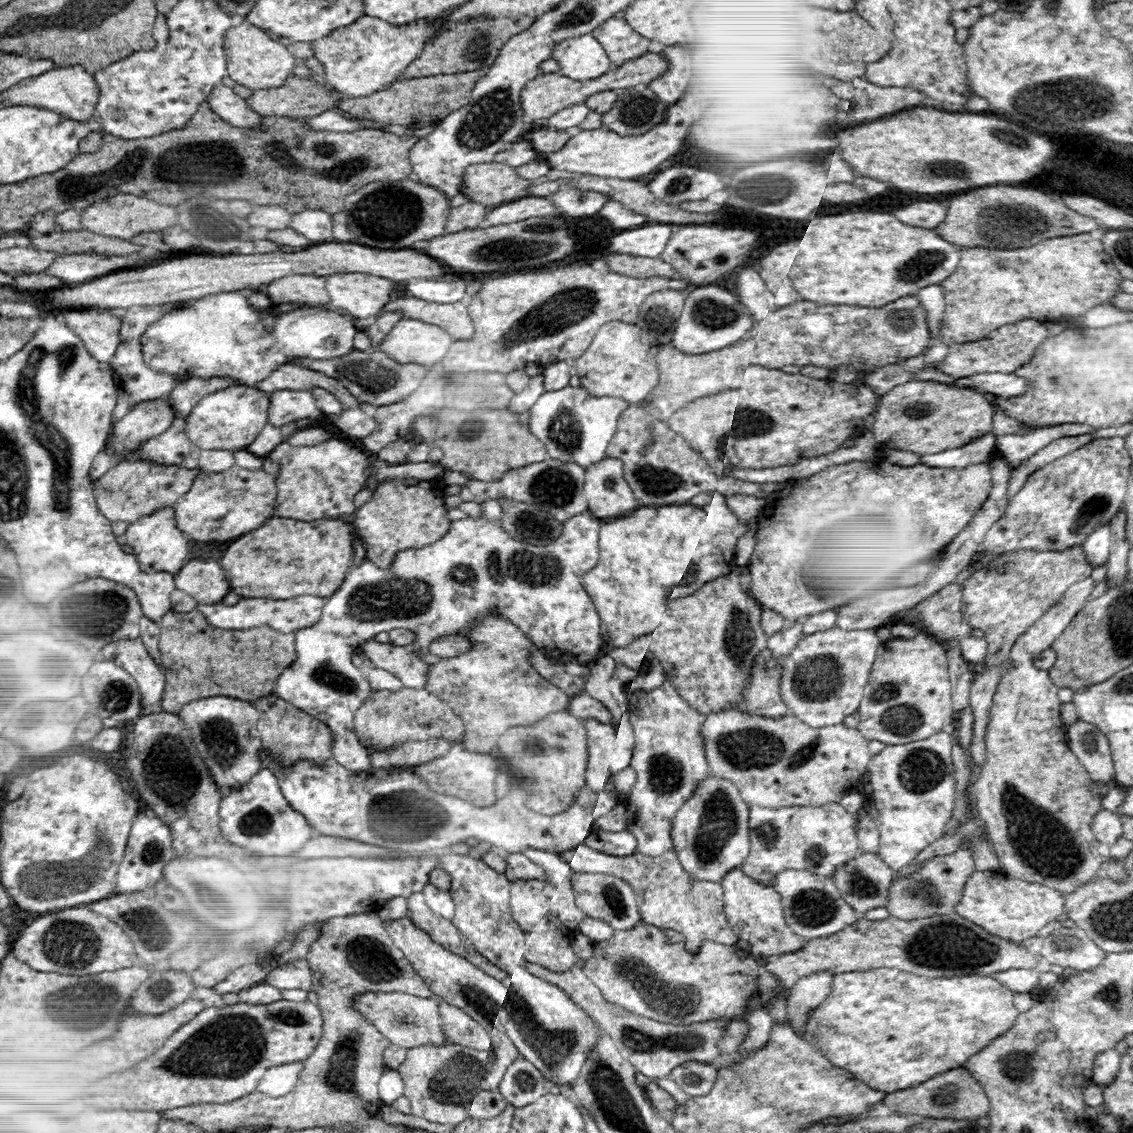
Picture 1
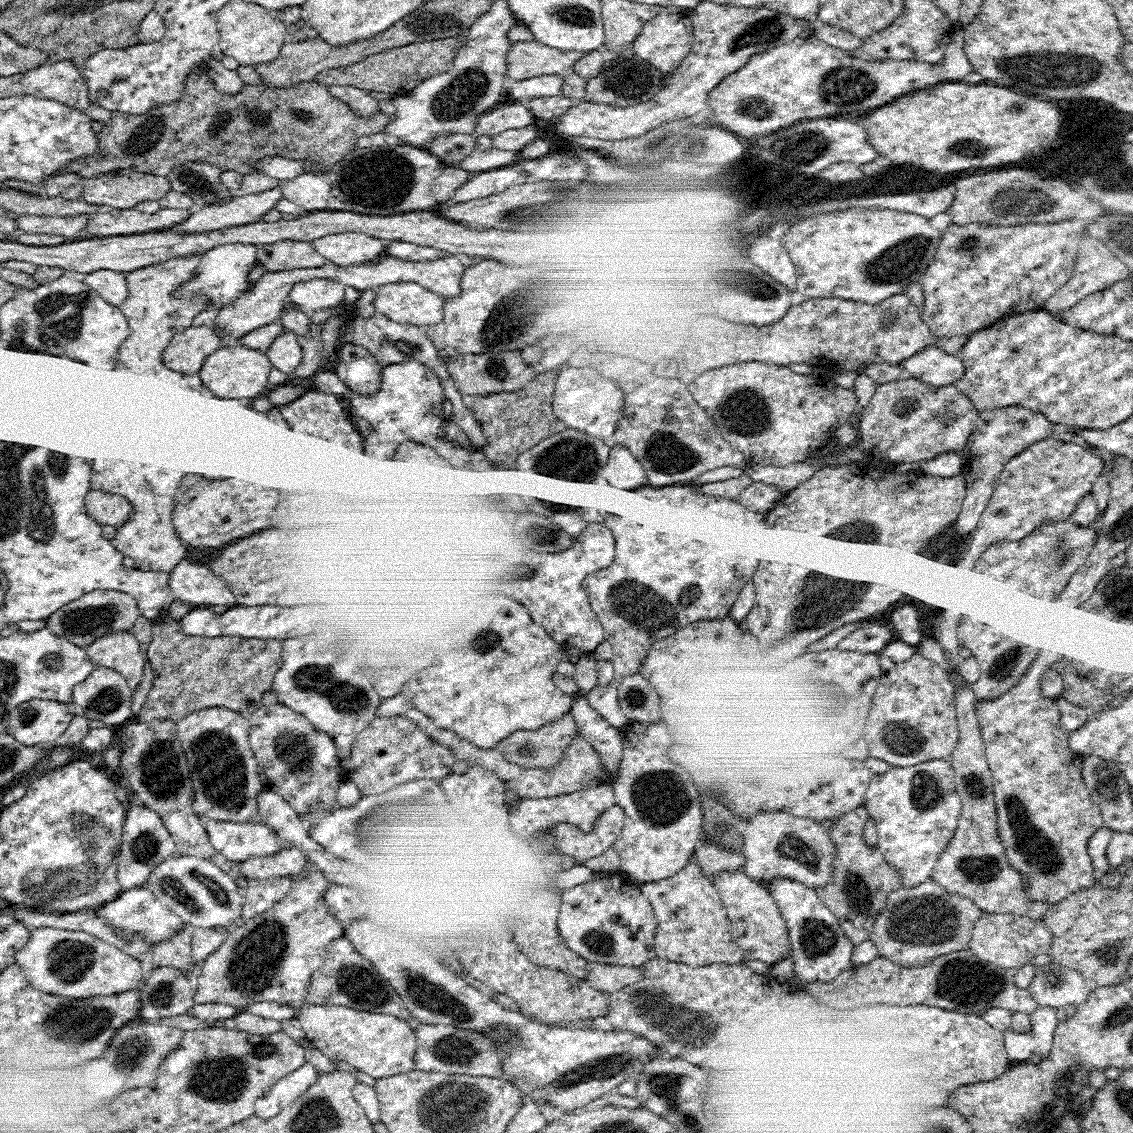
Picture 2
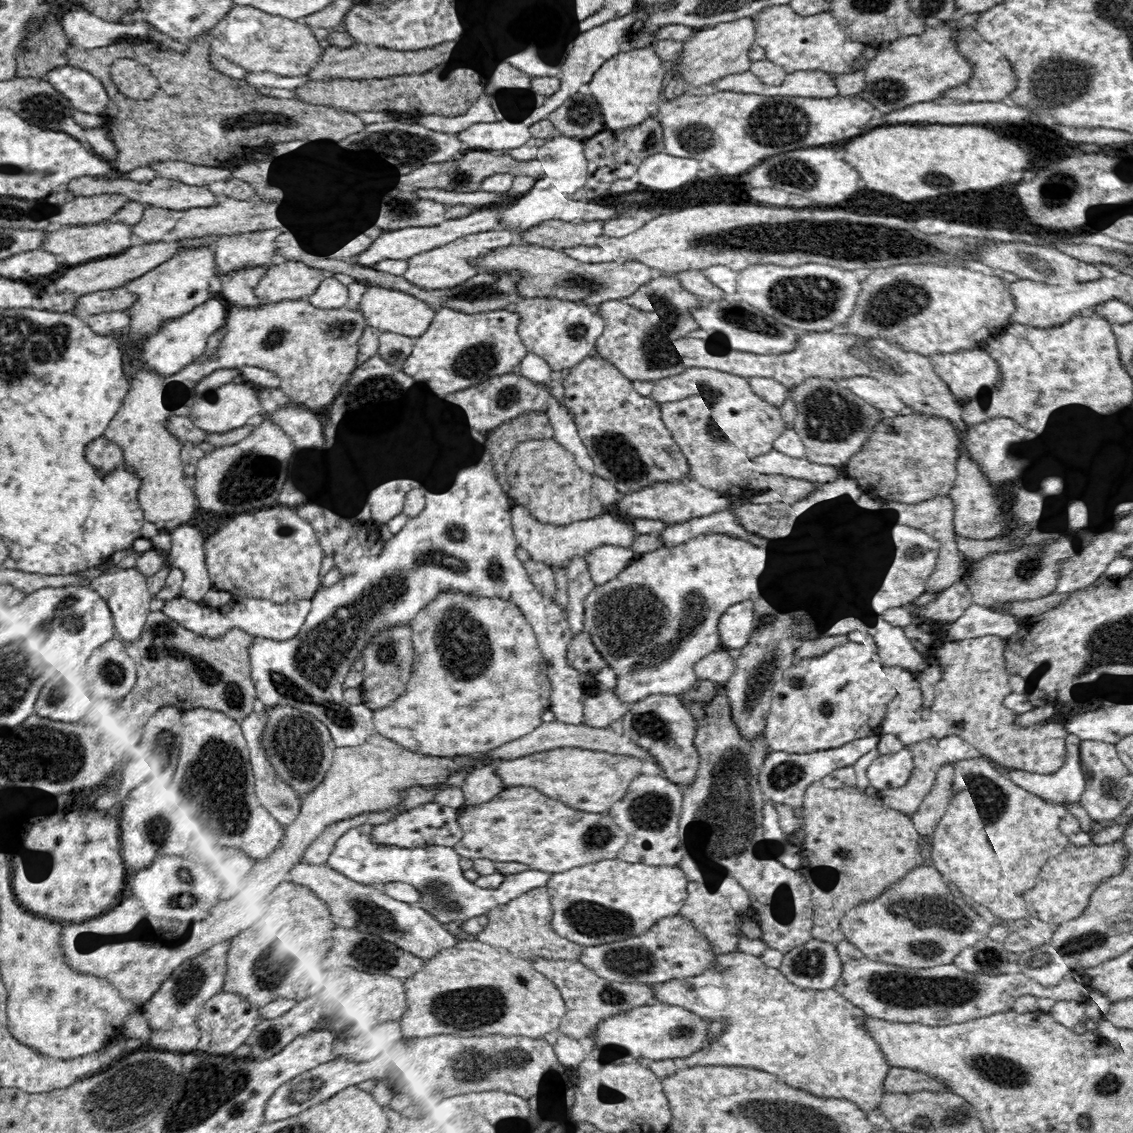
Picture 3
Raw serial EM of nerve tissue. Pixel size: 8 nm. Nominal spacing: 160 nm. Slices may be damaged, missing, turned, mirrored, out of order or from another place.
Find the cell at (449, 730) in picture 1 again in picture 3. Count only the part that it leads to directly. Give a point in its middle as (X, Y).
(589, 781)

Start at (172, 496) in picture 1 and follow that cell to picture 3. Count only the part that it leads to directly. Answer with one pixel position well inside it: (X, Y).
(105, 455)

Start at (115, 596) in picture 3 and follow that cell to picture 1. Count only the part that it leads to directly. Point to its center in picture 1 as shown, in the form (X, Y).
(131, 655)

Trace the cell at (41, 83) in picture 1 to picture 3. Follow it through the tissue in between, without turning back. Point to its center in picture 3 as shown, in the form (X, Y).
(36, 99)

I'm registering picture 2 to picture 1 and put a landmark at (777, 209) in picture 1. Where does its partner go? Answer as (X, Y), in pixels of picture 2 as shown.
(796, 171)

